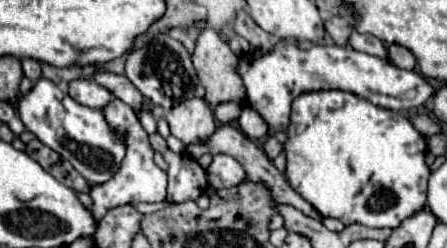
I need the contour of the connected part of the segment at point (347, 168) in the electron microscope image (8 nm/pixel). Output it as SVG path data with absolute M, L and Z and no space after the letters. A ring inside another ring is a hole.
M318 90L318 92L304 92L300 94L294 102L292 102L292 114L290 114L290 128L288 128L288 140L284 144L284 152L288 158L288 166L286 166L286 178L290 182L290 186L304 196L304 200L308 200L322 216L332 216L342 220L344 224L364 224L368 228L396 228L396 224L400 224L400 220L412 216L412 212L418 212L420 208L424 208L426 204L426 184L430 178L430 170L424 162L424 154L426 154L426 142L424 136L410 124L410 120L406 120L404 116L400 116L398 112L374 106L372 102L368 102L366 98L360 98L352 92L342 92L342 90Z

